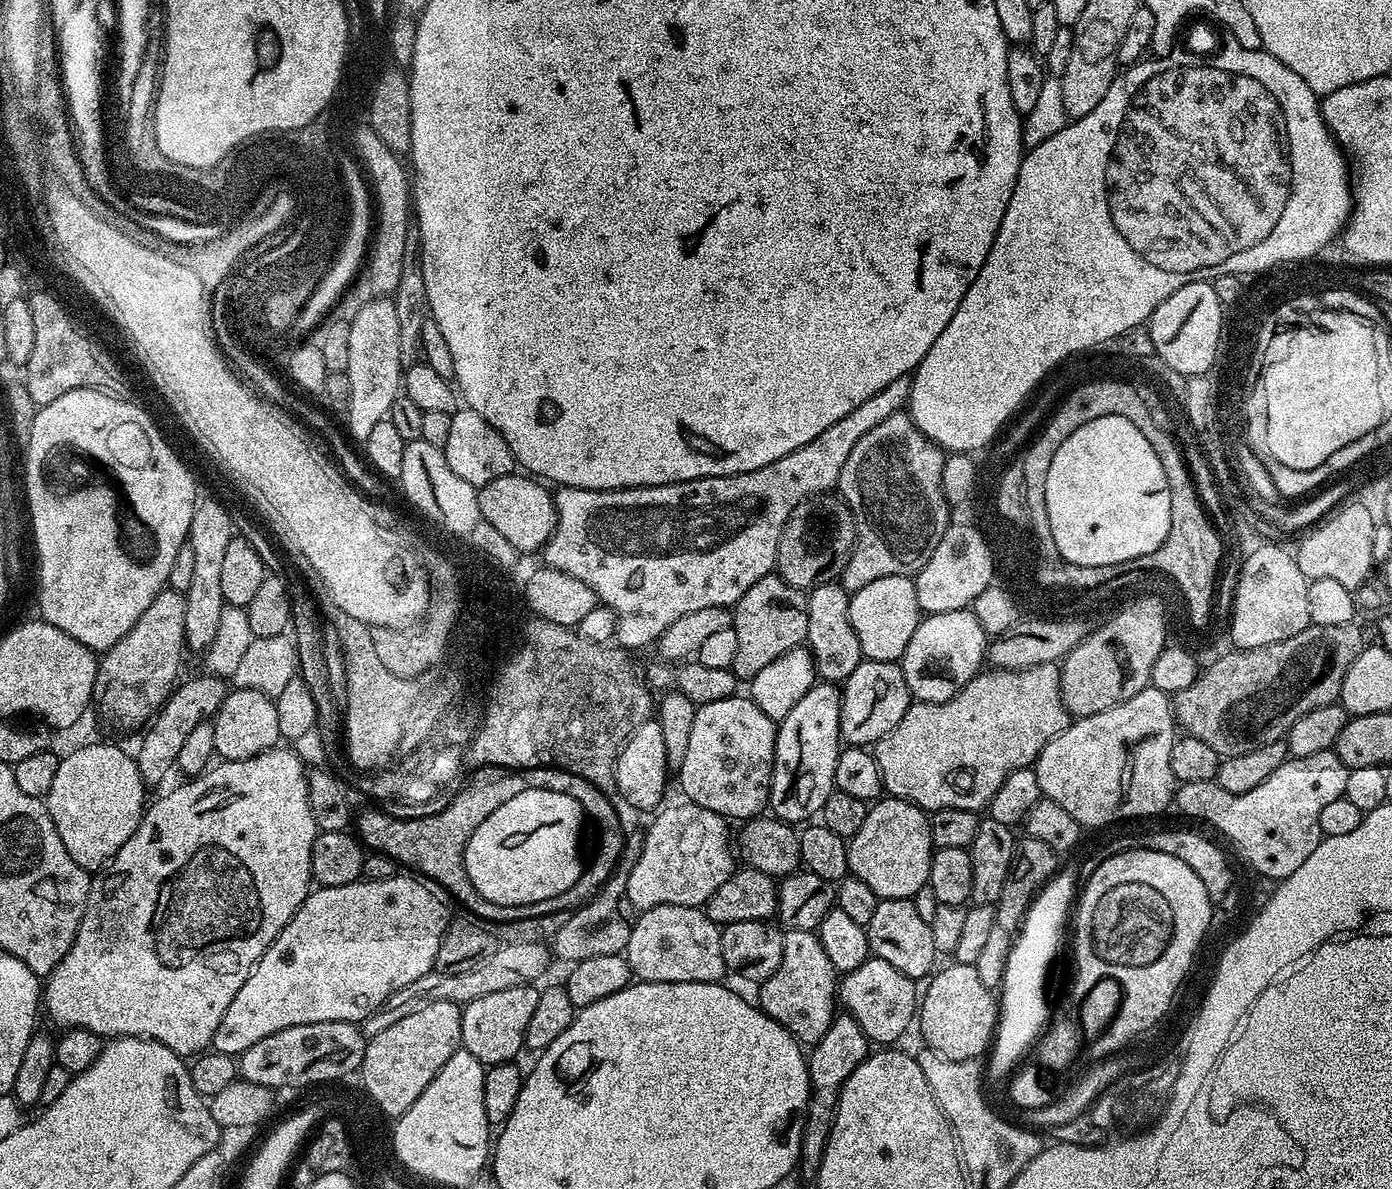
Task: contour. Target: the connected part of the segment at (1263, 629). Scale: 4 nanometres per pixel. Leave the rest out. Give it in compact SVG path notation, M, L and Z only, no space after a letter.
M1266 543L1249 556L1243 557L1240 570L1236 578L1241 582L1239 599L1236 599L1236 640L1245 644L1247 648L1258 646L1270 646L1274 642L1282 642L1294 634L1298 634L1303 628L1309 627L1308 611L1306 610L1306 590L1308 589L1308 577L1298 570L1298 562L1295 555L1287 547L1281 551L1270 548Z

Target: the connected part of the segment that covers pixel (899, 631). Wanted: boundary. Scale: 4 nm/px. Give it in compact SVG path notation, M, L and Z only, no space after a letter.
M887 576L878 578L878 582L870 582L862 586L862 590L851 593L850 622L858 634L860 651L869 660L899 661L904 655L906 646L910 646L910 638L914 638L914 630L922 619L916 585L906 576Z

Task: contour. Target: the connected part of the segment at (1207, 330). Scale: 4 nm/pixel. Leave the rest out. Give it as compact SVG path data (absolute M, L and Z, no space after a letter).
M1199 280L1174 290L1174 294L1163 300L1146 321L1148 336L1152 339L1152 348L1157 352L1159 363L1186 372L1207 368L1215 352L1221 310L1222 304L1211 283Z

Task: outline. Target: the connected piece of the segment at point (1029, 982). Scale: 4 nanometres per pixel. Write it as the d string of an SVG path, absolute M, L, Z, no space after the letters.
M1070 864L1059 869L1032 901L1027 917L1021 924L1012 943L1010 958L1007 959L1006 974L1000 987L998 998L998 1019L996 1035L993 1037L986 1064L986 1078L996 1084L999 1080L1009 1079L1024 1054L1031 1051L1050 1020L1050 1004L1046 1002L1046 978L1048 970L1058 954L1066 922L1078 894L1080 877Z

